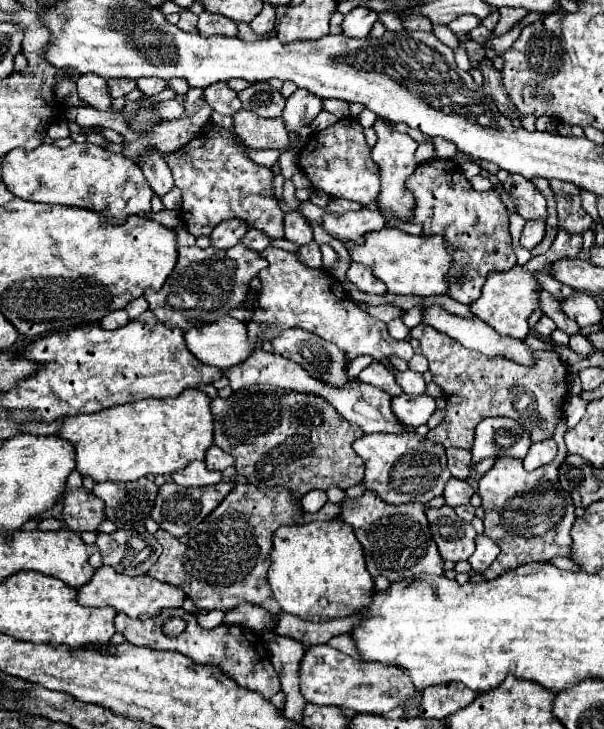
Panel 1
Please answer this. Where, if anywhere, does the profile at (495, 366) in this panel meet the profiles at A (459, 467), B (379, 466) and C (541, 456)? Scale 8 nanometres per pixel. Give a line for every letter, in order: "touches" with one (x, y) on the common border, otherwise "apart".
A: touches (458, 447)
B: touches (435, 442)
C: touches (542, 440)

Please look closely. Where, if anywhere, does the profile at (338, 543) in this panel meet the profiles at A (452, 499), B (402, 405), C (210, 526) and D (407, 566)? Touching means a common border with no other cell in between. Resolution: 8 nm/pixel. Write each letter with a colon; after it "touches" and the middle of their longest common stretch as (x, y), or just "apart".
A: apart
B: apart
C: touches (272, 544)
D: touches (361, 546)

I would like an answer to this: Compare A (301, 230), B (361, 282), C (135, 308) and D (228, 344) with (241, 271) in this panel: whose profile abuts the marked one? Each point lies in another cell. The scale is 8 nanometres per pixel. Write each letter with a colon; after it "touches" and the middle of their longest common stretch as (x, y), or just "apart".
A: apart
B: apart
C: touches (146, 301)
D: touches (206, 324)

